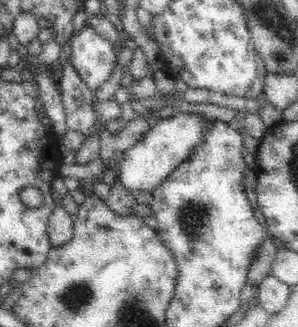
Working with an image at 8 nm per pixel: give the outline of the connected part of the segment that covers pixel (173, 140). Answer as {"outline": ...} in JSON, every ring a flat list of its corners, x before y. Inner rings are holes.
{"outline":[[192,112,175,113,168,119,159,119,141,141,123,152,123,158,118,166,118,184,126,192,152,193,172,171,188,159,188,155,192,153,194,147,202,141,202,133,208,132,208,129,202,129,204,123,206,123,204,117]]}

